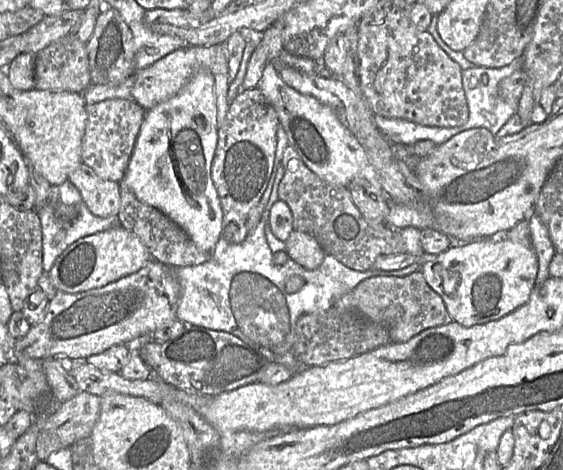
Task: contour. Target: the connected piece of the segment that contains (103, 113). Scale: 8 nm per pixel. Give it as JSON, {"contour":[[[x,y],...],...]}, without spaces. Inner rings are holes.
{"contour":[[[113,98],[86,105],[86,111],[87,122],[81,146],[82,163],[92,168],[100,178],[120,183],[125,176],[146,110],[132,99]]]}

